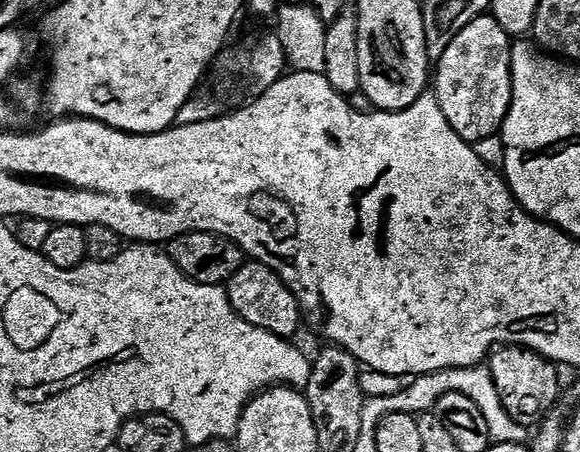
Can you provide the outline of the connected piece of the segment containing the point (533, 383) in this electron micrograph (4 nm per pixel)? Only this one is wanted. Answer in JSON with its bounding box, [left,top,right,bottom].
[488,346,559,426]

